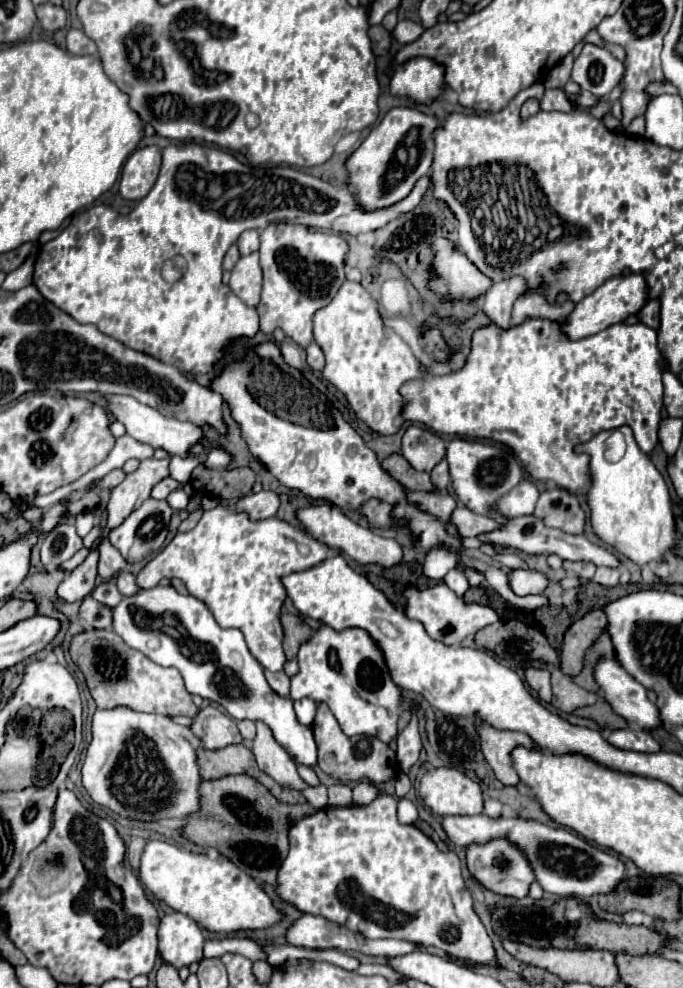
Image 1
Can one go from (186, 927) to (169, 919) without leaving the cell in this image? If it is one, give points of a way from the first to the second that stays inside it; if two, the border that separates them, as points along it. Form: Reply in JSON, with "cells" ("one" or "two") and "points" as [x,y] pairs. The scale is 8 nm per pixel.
{"cells":"one","points":[[178,928]]}

